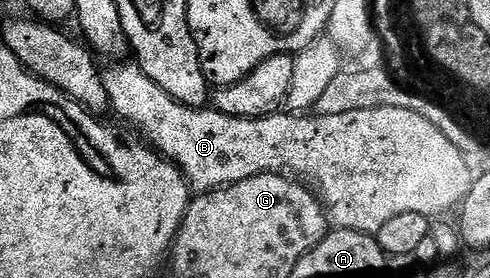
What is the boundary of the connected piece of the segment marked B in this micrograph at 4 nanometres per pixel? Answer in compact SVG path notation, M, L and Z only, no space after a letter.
M116 61L112 68L103 72L104 84L106 85L106 93L108 94L108 102L111 110L117 111L123 122L129 128L135 129L151 146L155 147L164 158L176 164L183 172L185 178L190 180L193 188L199 189L201 192L215 191L217 187L228 187L232 183L244 181L246 177L261 175L267 171L275 171L277 173L287 173L292 177L299 177L301 180L307 181L314 188L319 200L324 204L325 212L333 224L337 228L345 231L362 231L365 233L374 233L378 229L382 229L382 225L386 225L386 221L390 221L393 217L398 217L401 213L422 213L429 217L443 216L443 211L459 208L461 203L467 196L468 191L472 187L474 180L474 172L470 164L469 156L463 155L450 141L450 137L446 137L446 133L442 133L442 129L435 127L430 121L426 121L426 117L422 117L418 113L414 113L410 109L398 109L397 107L379 107L378 109L362 109L354 113L338 113L337 115L318 115L315 113L277 113L275 115L264 115L260 119L248 119L247 117L232 117L221 111L203 107L187 107L178 101L174 101L174 97L170 97L170 93L166 93L166 89L162 89L162 85L158 85L154 81L150 81L150 77L146 77L146 73L140 68L139 63L135 61Z

